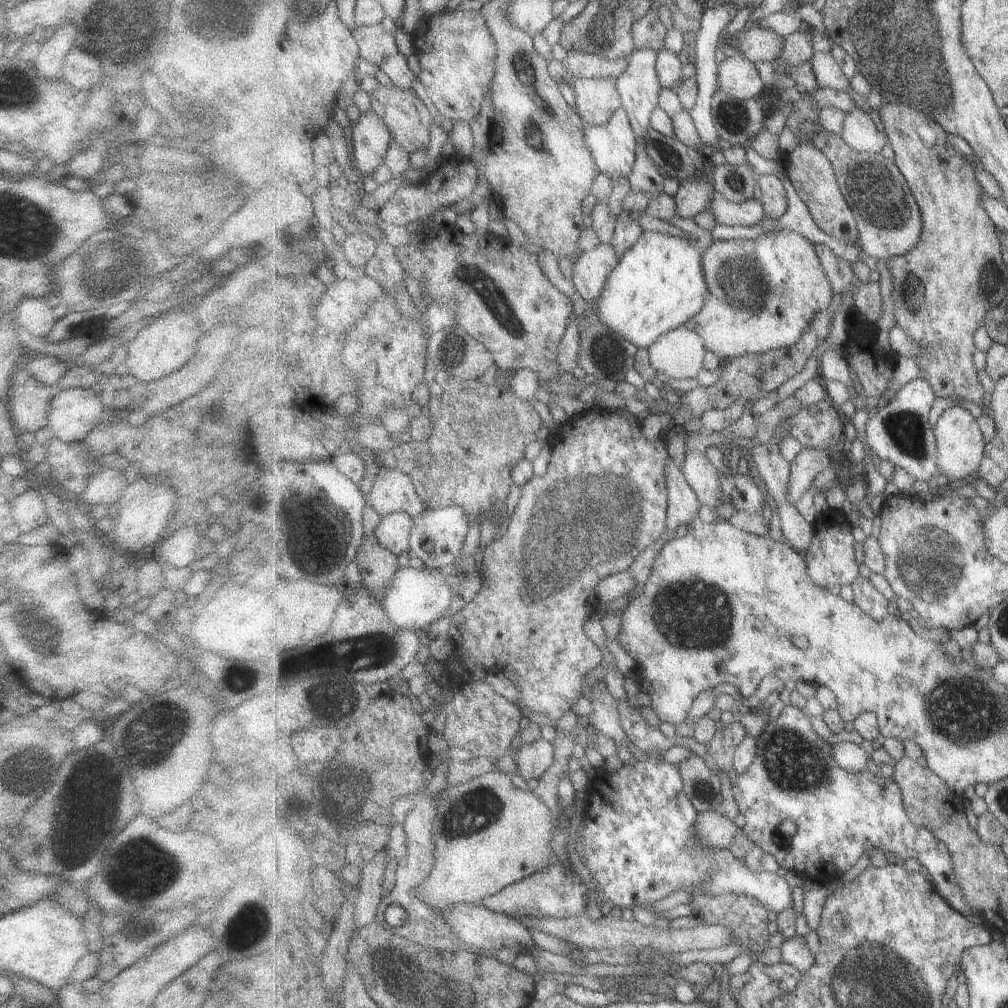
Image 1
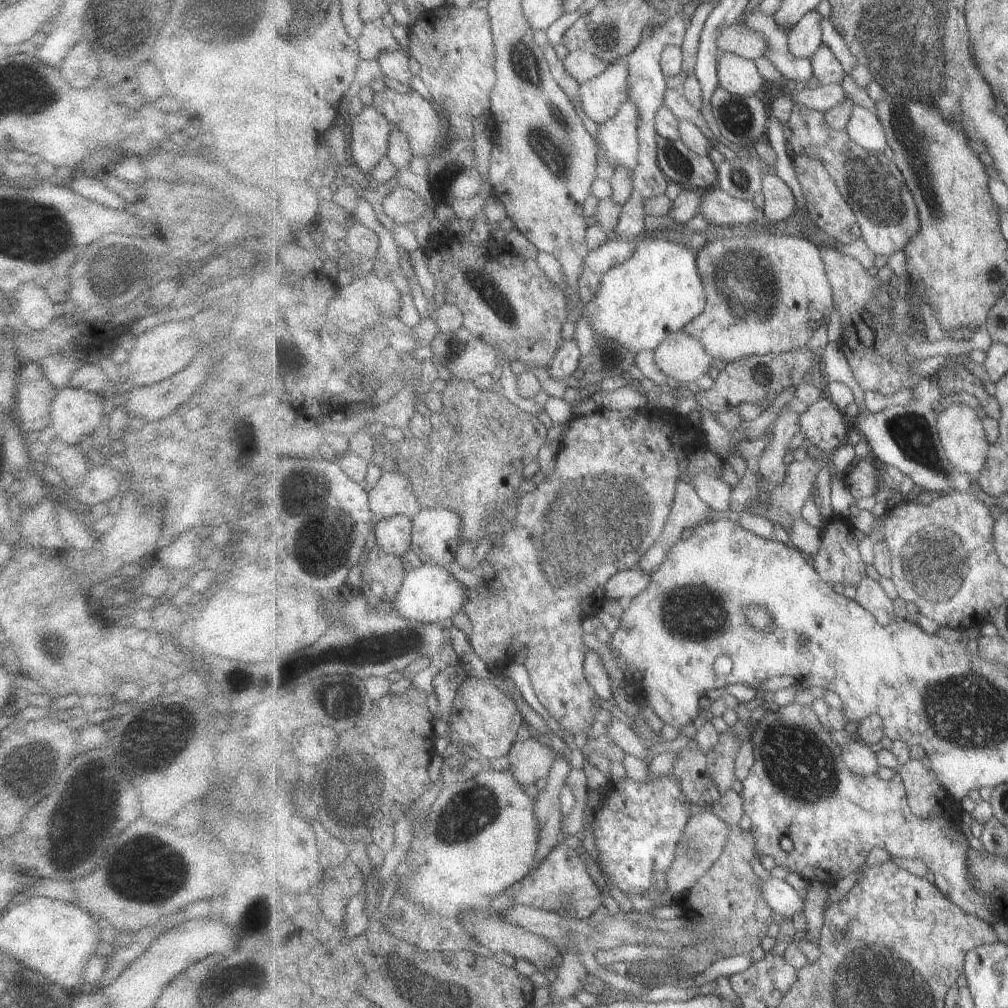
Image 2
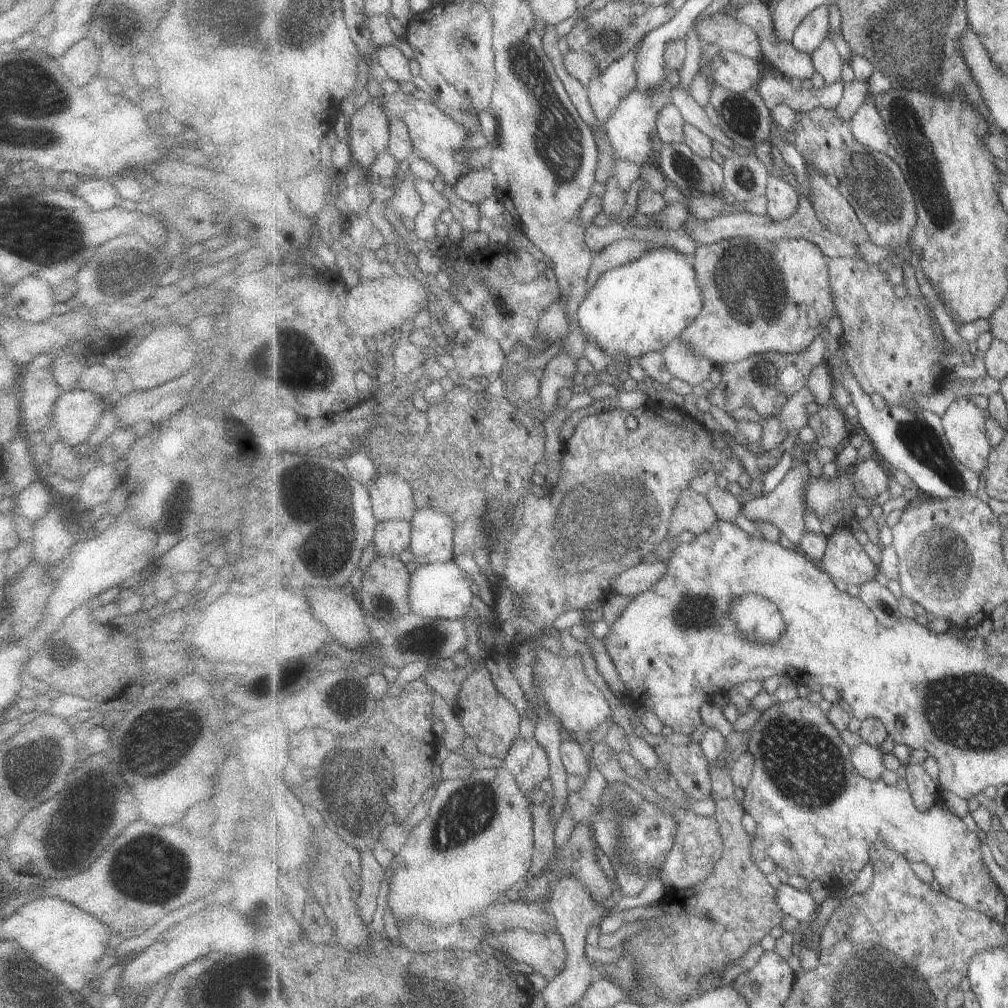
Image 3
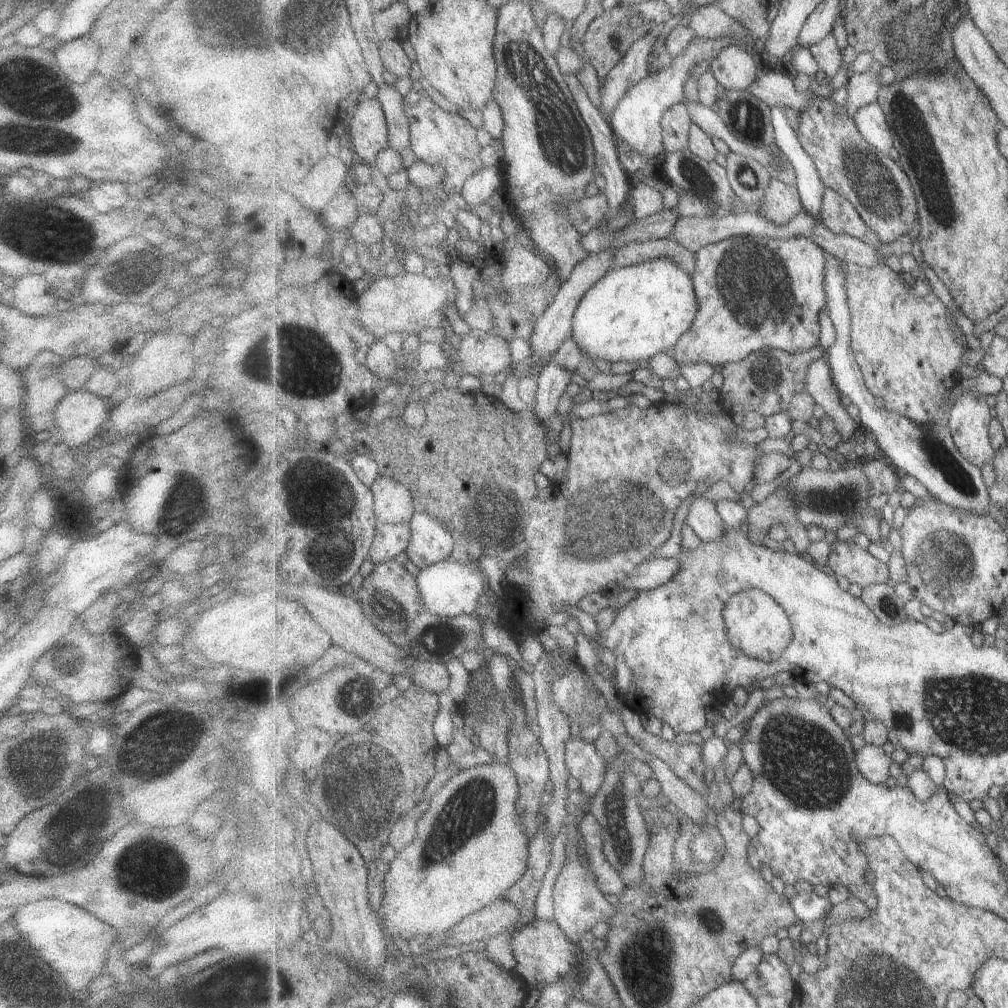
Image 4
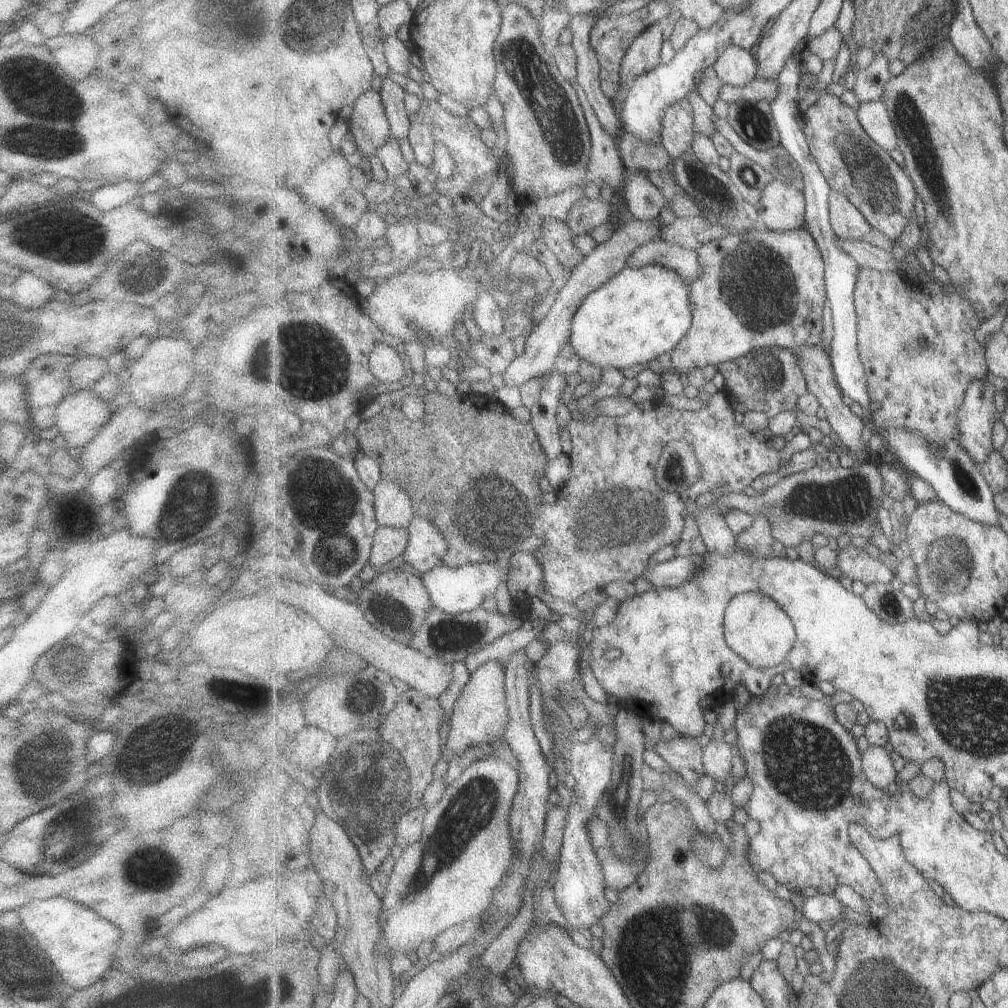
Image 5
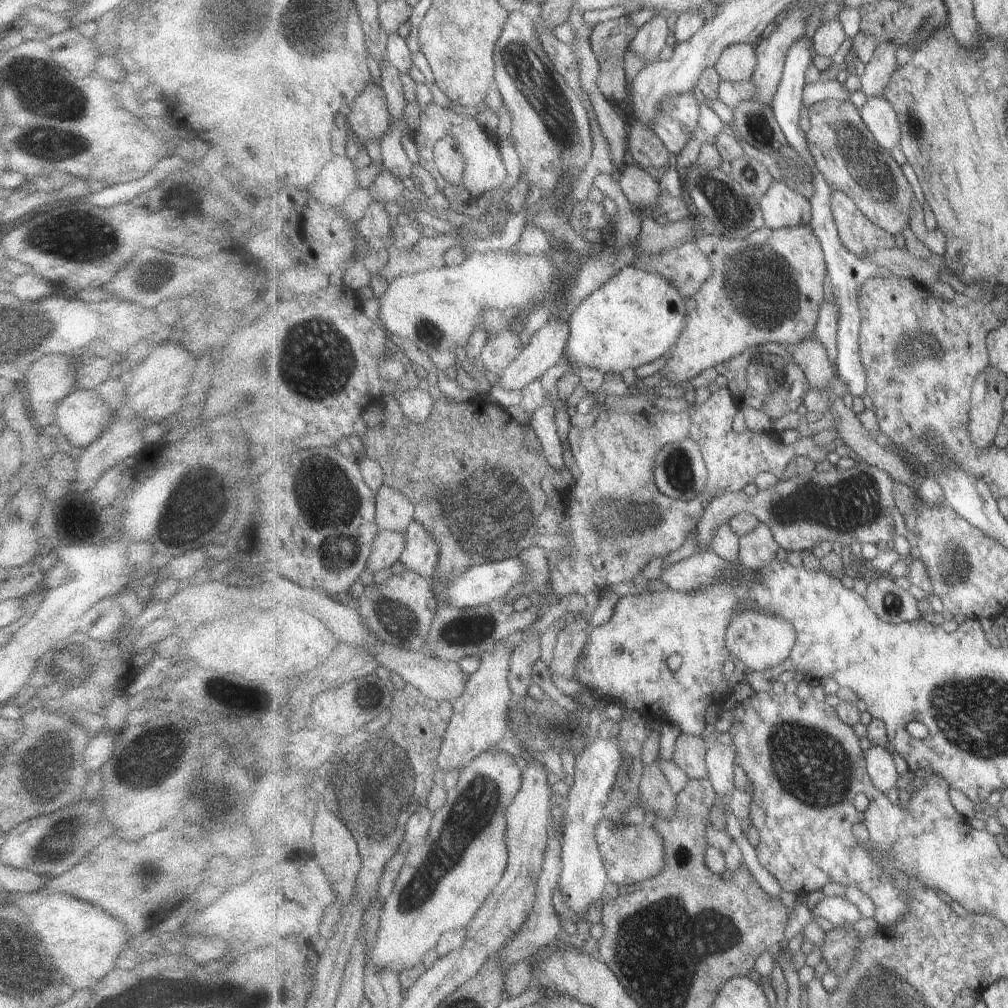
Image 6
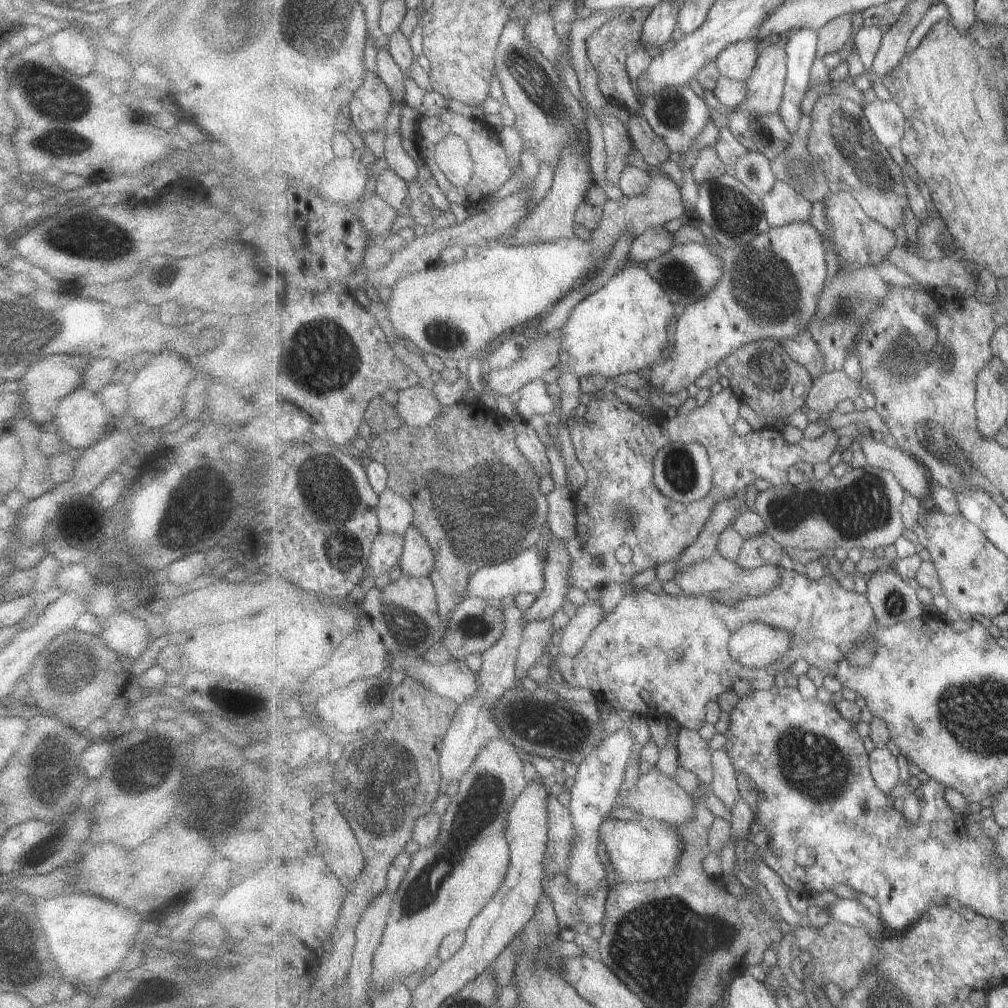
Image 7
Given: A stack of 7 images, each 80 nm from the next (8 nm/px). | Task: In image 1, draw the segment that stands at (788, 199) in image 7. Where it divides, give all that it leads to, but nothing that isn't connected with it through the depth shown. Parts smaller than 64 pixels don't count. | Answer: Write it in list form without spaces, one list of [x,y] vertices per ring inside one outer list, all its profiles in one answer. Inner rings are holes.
[[[758,174],[757,186],[761,190],[760,202],[768,218],[781,218],[789,209],[787,190],[779,176]]]

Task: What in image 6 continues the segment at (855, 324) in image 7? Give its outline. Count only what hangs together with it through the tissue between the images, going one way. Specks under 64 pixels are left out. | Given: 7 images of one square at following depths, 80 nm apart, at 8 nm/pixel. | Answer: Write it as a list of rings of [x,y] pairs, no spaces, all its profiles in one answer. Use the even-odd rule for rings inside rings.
[[[833,296],[823,302],[818,316],[818,324],[814,330],[814,339],[825,345],[829,358],[835,364],[838,359],[838,328],[840,308],[833,300]]]

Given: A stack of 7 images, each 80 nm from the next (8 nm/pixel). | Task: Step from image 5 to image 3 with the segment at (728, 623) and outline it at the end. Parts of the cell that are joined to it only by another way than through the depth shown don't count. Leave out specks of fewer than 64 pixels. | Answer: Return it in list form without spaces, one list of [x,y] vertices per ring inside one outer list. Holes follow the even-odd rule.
[[[743,595],[731,603],[731,618],[745,638],[761,644],[775,644],[785,632],[779,607],[763,595]]]

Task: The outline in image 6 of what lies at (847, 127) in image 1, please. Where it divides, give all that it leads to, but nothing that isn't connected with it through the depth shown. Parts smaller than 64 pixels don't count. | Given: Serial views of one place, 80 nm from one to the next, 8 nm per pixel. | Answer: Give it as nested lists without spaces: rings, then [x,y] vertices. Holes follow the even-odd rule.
[[[871,97],[860,108],[863,120],[877,142],[893,150],[901,142],[902,128],[895,107],[884,97]]]

